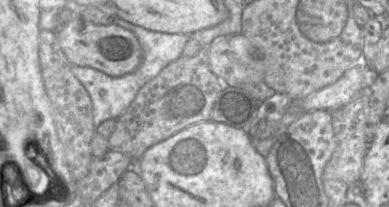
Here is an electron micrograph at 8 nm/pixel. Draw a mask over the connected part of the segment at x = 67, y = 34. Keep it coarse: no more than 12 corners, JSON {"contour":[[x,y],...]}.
{"contour":[[76,17],[60,27],[72,65],[111,77],[134,71],[142,47],[129,30]]}

